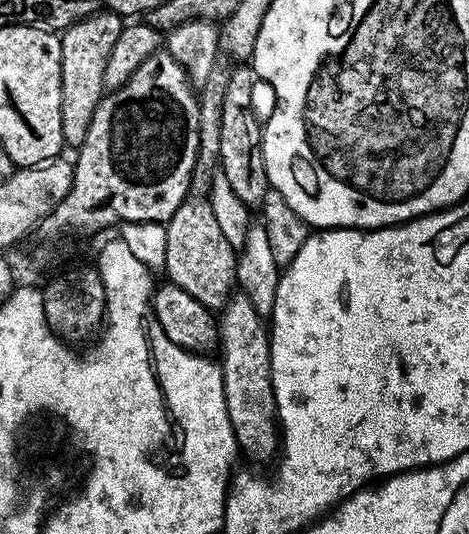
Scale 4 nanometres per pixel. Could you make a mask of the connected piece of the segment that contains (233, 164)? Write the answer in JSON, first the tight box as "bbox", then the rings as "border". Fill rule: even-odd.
{"bbox":[218,67,270,206],"border":[[[236,67],[231,69],[232,77],[226,82],[226,98],[222,98],[222,150],[218,166],[226,174],[226,182],[230,182],[234,194],[244,204],[260,206],[270,191],[270,185],[264,161],[262,120],[256,117],[256,108],[252,105],[258,80],[251,67]]]}

